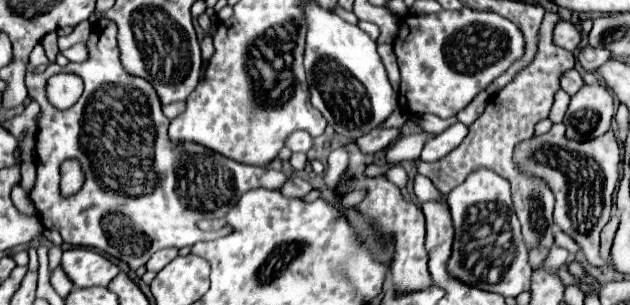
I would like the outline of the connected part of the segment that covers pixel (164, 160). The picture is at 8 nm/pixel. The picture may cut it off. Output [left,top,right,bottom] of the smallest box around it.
[26,20,286,270]

